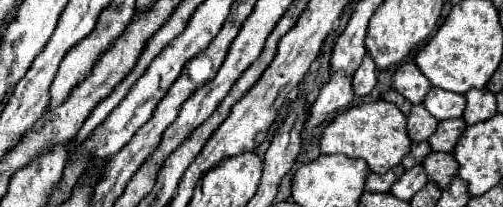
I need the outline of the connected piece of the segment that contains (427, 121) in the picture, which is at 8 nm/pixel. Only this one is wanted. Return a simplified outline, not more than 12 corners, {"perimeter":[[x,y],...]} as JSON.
{"perimeter":[[422,104],[412,106],[408,136],[428,140],[436,132],[436,118]]}

